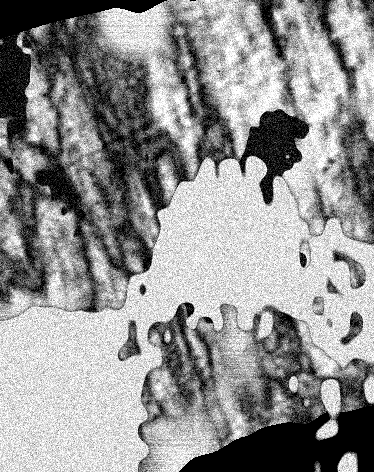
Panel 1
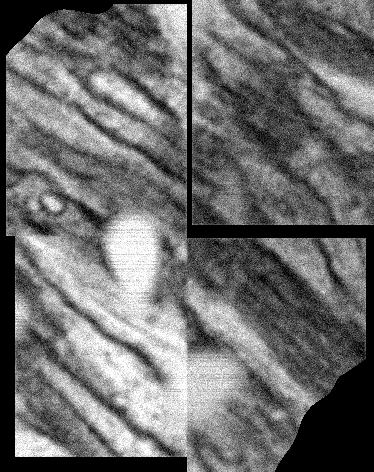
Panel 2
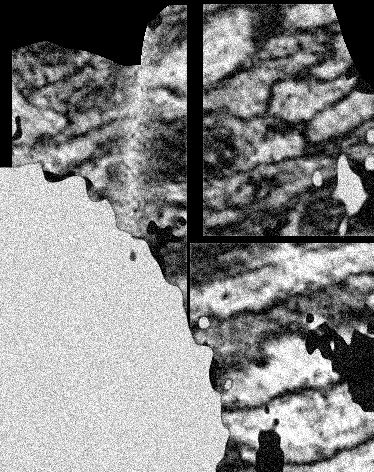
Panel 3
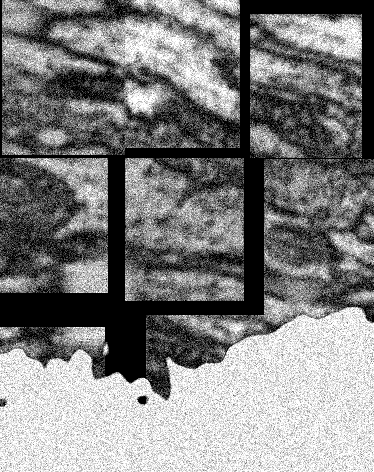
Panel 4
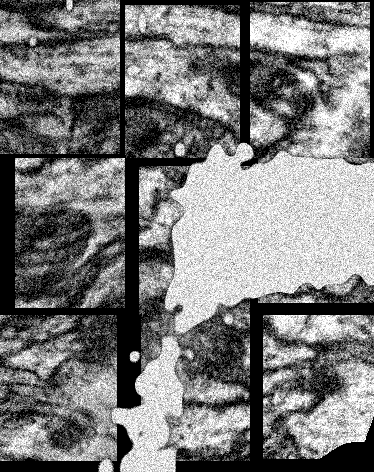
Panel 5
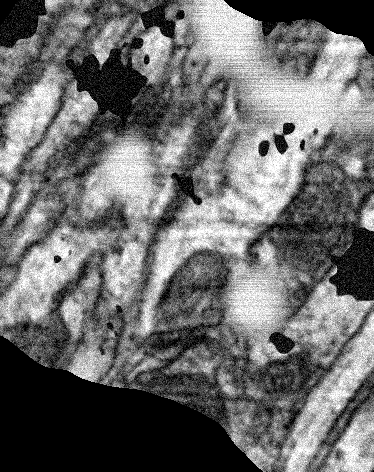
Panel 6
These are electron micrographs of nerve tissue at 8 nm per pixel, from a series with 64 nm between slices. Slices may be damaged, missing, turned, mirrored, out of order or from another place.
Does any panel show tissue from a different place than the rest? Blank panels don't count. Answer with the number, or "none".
none

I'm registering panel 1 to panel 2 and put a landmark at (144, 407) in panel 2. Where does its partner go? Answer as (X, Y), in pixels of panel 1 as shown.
(327, 97)

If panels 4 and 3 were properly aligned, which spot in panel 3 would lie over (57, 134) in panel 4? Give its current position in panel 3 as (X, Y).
(367, 288)

